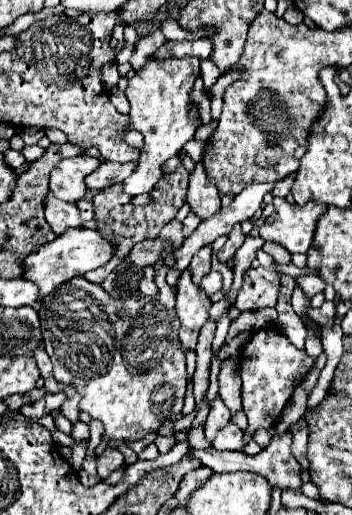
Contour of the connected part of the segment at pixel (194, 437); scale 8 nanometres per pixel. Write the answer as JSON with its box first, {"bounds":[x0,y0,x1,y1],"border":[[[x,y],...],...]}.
{"bounds":[187,426,206,449],"border":[[[202,426],[192,429],[187,435],[187,440],[191,448],[206,449],[206,438],[204,435],[204,428]]]}

